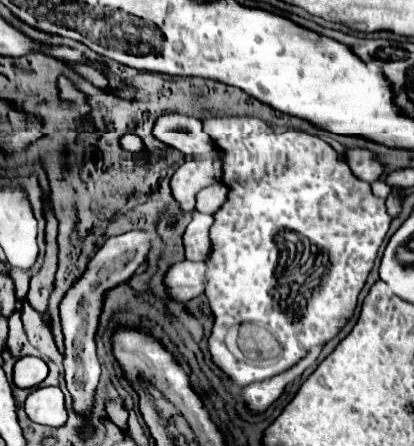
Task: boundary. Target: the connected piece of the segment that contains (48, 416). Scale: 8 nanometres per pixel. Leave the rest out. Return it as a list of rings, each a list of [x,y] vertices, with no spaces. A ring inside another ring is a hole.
[[[40,386],[32,390],[32,394],[26,398],[24,410],[28,418],[42,426],[62,426],[68,420],[64,394],[56,386]]]

